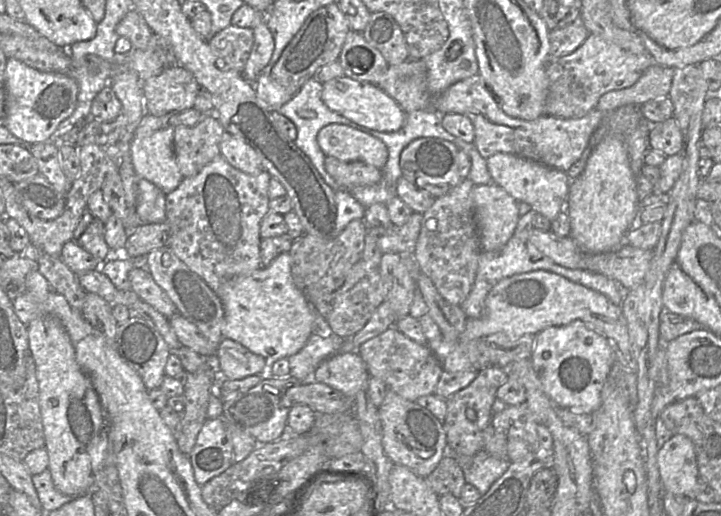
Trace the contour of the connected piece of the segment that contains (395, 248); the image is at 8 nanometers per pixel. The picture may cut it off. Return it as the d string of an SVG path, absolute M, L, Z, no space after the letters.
M412 212L403 225L391 223L383 232L378 232L378 245L382 253L412 255L416 249L421 226L422 214L417 212Z

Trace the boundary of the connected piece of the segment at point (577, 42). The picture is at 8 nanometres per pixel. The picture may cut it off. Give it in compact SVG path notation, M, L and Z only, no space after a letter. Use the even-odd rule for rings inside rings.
M578 17L567 26L549 33L550 58L549 62L558 60L560 57L573 52L582 45L589 36L581 17Z

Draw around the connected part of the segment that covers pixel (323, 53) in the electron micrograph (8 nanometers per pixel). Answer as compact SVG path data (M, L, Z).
M336 3L320 7L308 16L300 30L284 49L271 71L272 78L293 96L301 86L325 65L338 59L350 31L348 21Z

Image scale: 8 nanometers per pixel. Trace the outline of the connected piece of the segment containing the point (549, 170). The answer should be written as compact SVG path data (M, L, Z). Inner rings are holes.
M503 152L487 158L486 164L493 180L492 183L503 188L517 201L529 204L532 210L545 216L552 224L556 216L566 207L571 183L567 172L528 158Z

